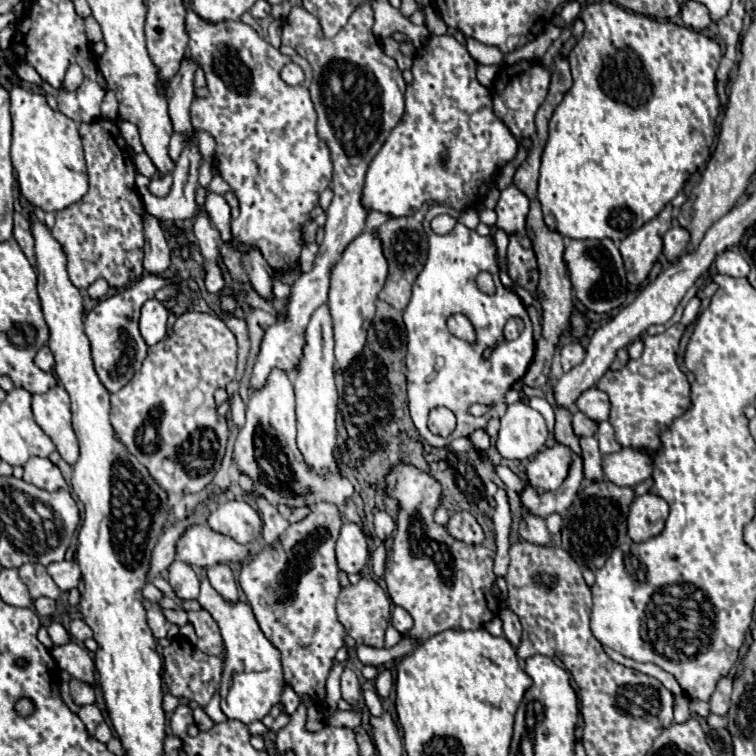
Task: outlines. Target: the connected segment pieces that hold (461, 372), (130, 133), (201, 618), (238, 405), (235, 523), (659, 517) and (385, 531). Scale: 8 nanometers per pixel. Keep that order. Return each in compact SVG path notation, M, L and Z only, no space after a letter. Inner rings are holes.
M434 204L426 212L424 230L430 238L428 262L424 270L420 272L420 276L416 278L410 304L406 306L402 314L404 324L406 324L406 334L408 334L408 344L406 344L408 346L408 352L406 352L408 410L410 410L410 418L418 434L426 440L426 444L434 448L446 446L454 438L468 436L478 428L486 428L490 418L502 416L506 412L506 402L504 402L506 392L512 388L514 382L518 382L526 374L534 356L534 338L532 338L532 326L530 326L526 308L522 300L516 294L508 292L498 278L494 238L480 236L476 230L466 228L462 222L456 222L452 232L440 236L432 232L430 228L432 216L438 216L438 214L450 214L454 218L460 216L460 212L444 204ZM482 270L494 276L494 282L496 282L494 294L484 294L478 290L476 276ZM456 312L462 312L474 324L474 330L476 330L474 346L448 332L446 320ZM508 318L522 318L526 326L526 332L522 332L512 342L504 342L502 338L502 328L508 322ZM488 346L494 346L494 352L488 360L484 360L482 352ZM476 402L492 404L492 410L480 418L470 416L468 408L470 404L476 404ZM434 406L446 406L456 414L458 426L456 426L456 432L452 432L452 436L442 438L442 436L434 436L428 430L428 412Z
M116 120L116 124L118 124L118 128L120 128L120 134L124 136L124 140L126 140L126 144L136 152L136 154L140 154L140 152L144 152L144 148L142 148L142 144L140 144L140 136L138 136L138 128L132 124L132 122L126 122L126 120Z
M204 608L198 610L198 612L164 610L164 616L170 618L170 622L178 624L178 626L192 624L194 630L196 630L196 636L198 636L198 648L204 654L210 654L210 656L220 656L222 654L222 636L220 636L218 624L212 620L212 616L208 612L204 612Z
M238 394L232 396L232 404L230 404L230 412L232 412L232 422L242 428L244 426L244 402Z
M226 500L220 502L218 508L208 516L208 526L240 544L248 544L260 536L262 520L250 504L242 500Z
M656 494L636 496L628 514L628 536L634 542L644 542L650 536L658 536L668 516L668 504Z
M376 512L374 514L374 530L376 530L376 536L380 540L390 538L392 532L394 532L394 528L396 528L396 524L394 524L394 520L386 512Z

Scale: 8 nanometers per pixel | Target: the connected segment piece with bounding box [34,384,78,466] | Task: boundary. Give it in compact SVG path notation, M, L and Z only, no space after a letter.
M56 384L54 388L50 388L46 394L34 396L34 418L38 422L38 426L50 436L50 440L54 442L58 454L72 466L78 460L78 440L76 434L72 430L72 422L70 422L70 398L68 392L64 390L62 384Z

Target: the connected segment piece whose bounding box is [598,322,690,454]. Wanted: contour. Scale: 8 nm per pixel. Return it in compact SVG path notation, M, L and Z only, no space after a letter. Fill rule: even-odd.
M672 324L666 332L644 336L644 352L638 360L630 360L622 370L608 370L598 388L610 398L610 424L622 446L644 448L654 454L660 448L660 432L668 430L672 420L690 408L690 384L678 366L676 352L684 334L684 324Z

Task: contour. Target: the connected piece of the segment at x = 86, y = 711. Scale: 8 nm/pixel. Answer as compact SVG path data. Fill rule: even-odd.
M82 706L80 708L80 712L78 712L78 716L80 716L80 720L84 722L84 726L86 726L86 730L88 730L88 734L92 736L94 734L94 730L96 730L96 726L104 720L102 718L102 712L98 710L98 706Z

